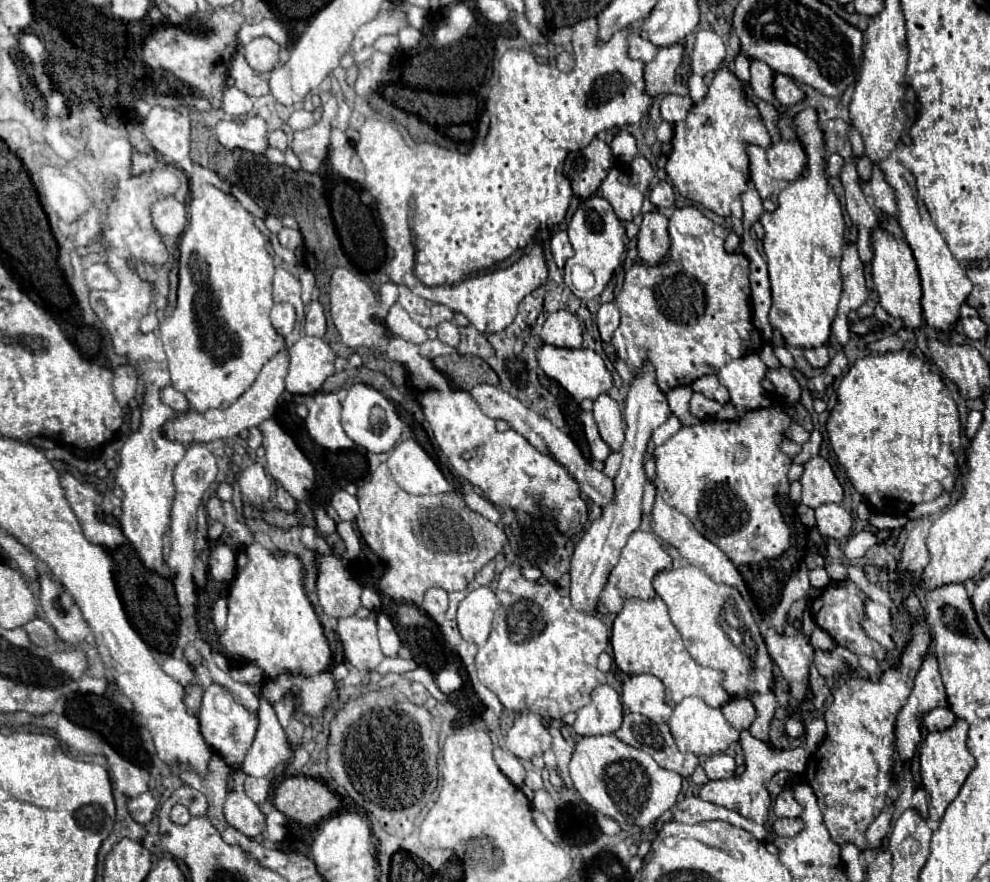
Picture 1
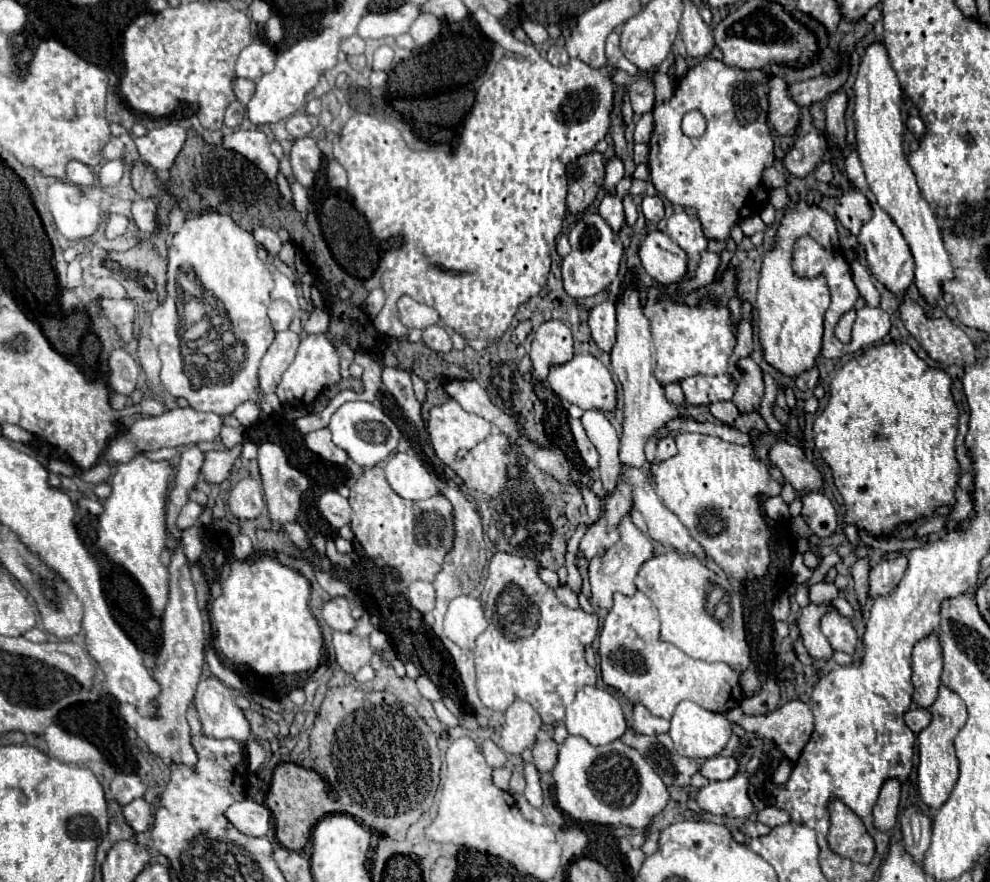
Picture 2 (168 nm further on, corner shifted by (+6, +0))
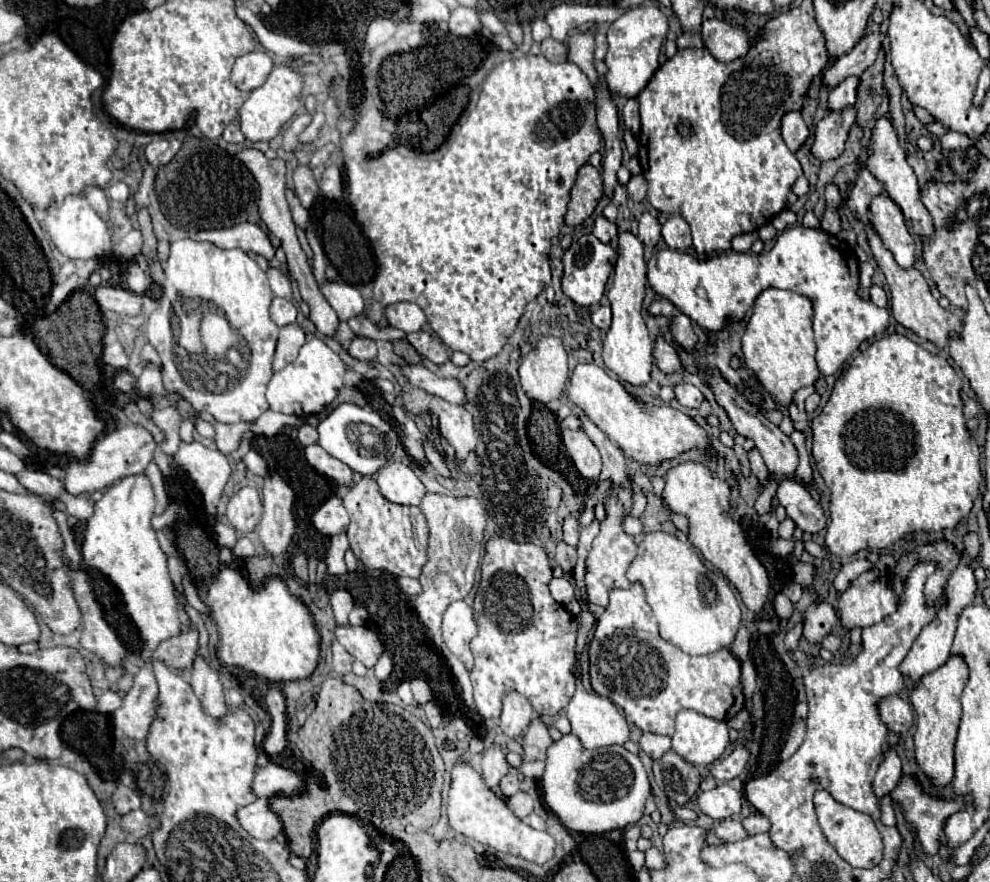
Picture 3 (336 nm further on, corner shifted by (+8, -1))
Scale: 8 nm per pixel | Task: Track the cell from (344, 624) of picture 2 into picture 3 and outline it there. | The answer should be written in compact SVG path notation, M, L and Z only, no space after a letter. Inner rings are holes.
M336 625L334 629L336 639L340 645L346 647L350 655L354 655L358 661L362 661L366 667L374 667L378 657L382 655L384 647L374 631L366 627L354 627L354 625Z

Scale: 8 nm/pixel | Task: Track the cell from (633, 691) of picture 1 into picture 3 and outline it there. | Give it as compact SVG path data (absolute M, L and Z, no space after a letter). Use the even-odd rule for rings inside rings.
M642 733L638 745L646 755L650 755L652 759L658 759L670 749L670 737L662 737L656 733Z

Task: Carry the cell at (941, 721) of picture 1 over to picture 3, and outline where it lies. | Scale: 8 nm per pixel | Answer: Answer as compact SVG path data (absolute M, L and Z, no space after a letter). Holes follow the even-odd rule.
M886 697L878 703L882 721L896 733L904 735L912 723L914 723L914 711L910 701L904 701L900 697Z

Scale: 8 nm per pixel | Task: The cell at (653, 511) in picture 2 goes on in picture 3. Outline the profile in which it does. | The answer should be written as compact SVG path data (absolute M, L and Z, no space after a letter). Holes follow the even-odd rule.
M580 417L580 421L582 421L584 433L590 437L590 441L598 447L598 451L602 455L600 479L610 479L612 483L618 483L620 487L628 485L630 483L628 465L626 465L626 457L620 451L620 447L614 445L614 441L610 441L588 417Z

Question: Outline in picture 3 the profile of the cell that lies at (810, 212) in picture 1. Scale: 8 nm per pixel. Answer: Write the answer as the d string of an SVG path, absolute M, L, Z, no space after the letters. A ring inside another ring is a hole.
M764 289L752 305L752 313L742 335L744 363L772 397L790 405L792 395L806 385L814 385L820 371L816 365L816 343L812 331L812 301L794 291Z

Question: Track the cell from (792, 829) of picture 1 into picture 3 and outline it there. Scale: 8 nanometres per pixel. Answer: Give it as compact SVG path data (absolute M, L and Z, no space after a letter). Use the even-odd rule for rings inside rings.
M724 819L714 829L710 829L706 841L708 841L708 845L720 845L720 843L728 843L728 841L740 841L746 837L750 837L750 833L746 833L746 829L742 827L740 821Z

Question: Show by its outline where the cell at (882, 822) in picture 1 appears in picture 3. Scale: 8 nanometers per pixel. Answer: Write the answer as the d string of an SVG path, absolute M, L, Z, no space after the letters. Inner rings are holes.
M890 749L882 761L882 765L878 767L878 773L874 777L874 793L878 799L882 799L884 795L890 795L890 791L900 783L902 779L902 765L900 759L896 755L894 749Z

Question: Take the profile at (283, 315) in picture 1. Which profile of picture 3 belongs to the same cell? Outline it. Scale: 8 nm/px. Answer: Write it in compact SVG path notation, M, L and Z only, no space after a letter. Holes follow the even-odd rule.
M274 297L272 305L270 305L270 319L278 325L278 327L284 327L288 323L296 323L296 305L288 299L282 299L282 297Z

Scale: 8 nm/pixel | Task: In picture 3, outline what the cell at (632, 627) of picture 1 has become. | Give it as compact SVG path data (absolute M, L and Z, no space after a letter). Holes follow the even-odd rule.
M632 583L630 589L614 589L610 593L610 605L596 623L596 633L590 643L590 679L598 695L610 697L616 707L626 715L626 721L638 725L644 733L674 733L674 717L680 709L694 709L706 717L726 721L744 709L744 695L740 685L740 663L732 651L720 649L712 655L692 657L682 653L672 643L664 641L658 635L658 625L652 615L650 605L646 603L644 589L640 583Z

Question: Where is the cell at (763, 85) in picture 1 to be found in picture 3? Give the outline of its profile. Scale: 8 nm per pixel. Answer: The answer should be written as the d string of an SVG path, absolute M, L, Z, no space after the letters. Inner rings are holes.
M800 111L784 113L784 117L782 117L782 139L792 153L802 147L802 143L808 139L808 135L810 135L810 131L808 131Z

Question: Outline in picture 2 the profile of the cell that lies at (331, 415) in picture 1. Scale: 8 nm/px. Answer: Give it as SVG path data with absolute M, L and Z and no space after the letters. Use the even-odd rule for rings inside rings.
M322 428L322 430L316 430L316 432L310 432L306 436L306 446L310 452L318 454L320 458L328 460L328 462L334 462L334 464L346 464L348 460L348 454L342 450L342 448L336 448L330 440L330 432L328 428Z

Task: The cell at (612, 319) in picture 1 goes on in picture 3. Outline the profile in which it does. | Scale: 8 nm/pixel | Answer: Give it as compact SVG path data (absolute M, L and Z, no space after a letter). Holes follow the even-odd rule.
M602 303L602 305L594 307L590 319L592 319L592 323L594 323L598 329L608 329L608 327L610 327L610 321L612 321L610 305L608 305L608 303Z

